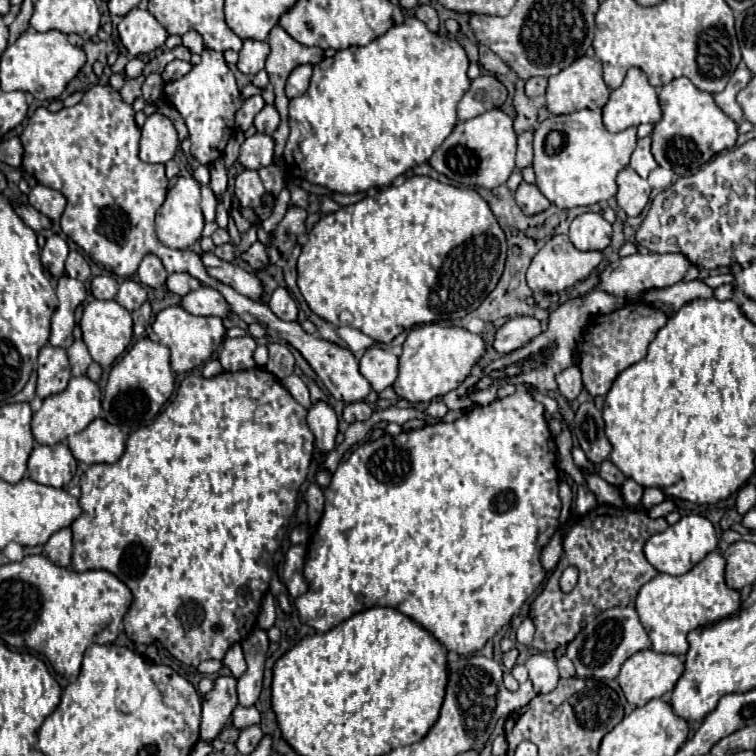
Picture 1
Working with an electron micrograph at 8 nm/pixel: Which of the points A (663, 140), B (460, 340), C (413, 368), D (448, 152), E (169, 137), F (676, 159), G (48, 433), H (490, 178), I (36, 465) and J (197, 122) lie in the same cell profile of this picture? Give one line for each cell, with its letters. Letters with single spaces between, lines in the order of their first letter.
A F
B C
D H
E
G
I
J

